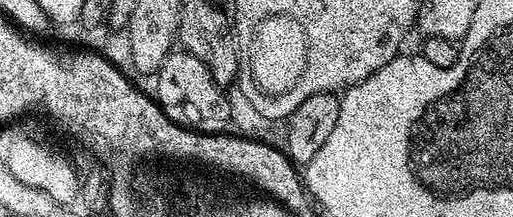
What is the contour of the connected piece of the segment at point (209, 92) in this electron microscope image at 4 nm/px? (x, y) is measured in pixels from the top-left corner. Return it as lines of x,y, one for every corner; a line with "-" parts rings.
172,51
157,70
154,78
153,96
169,119
189,129
198,129
201,133
222,133
231,121
231,105
227,102
224,86
218,85
209,73
209,67
201,63
191,53

